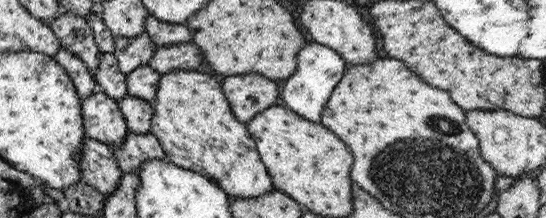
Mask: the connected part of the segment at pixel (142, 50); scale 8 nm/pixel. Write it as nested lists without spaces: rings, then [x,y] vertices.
[[[142,33],[128,38],[115,36],[113,47],[113,56],[117,61],[118,71],[126,75],[136,70],[138,66],[146,65],[157,45],[146,33]]]

